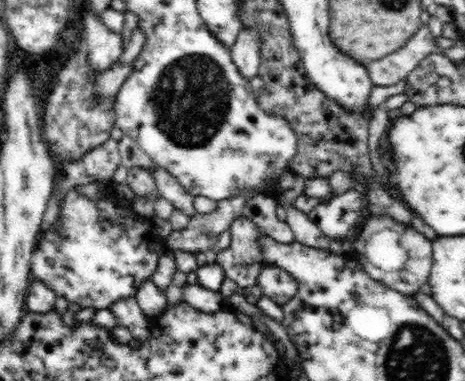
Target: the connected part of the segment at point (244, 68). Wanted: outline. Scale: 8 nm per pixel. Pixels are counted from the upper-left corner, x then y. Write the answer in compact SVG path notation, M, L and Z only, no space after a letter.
M242 29L231 47L231 58L240 74L251 80L258 74L260 65L260 32Z

